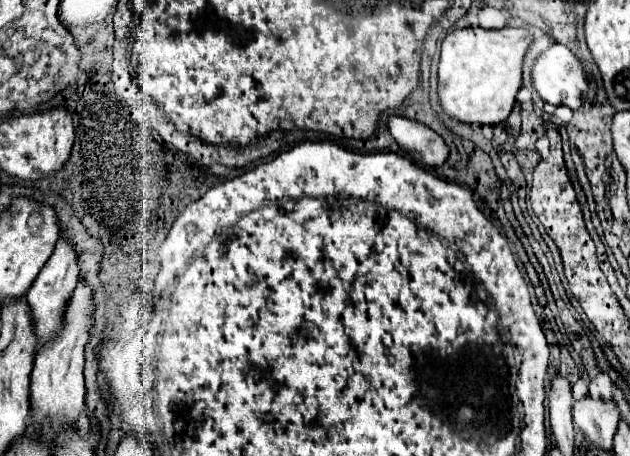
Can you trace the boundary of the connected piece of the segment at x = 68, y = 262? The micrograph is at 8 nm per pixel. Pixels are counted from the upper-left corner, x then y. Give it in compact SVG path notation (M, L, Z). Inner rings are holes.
M59 234L59 242L53 248L53 254L45 268L41 268L41 274L37 276L37 282L27 292L27 300L31 306L31 314L35 320L35 334L39 338L39 344L45 344L47 340L53 340L61 328L61 316L65 310L65 304L71 298L71 292L77 286L79 278L79 254L73 248L73 242L65 236Z

